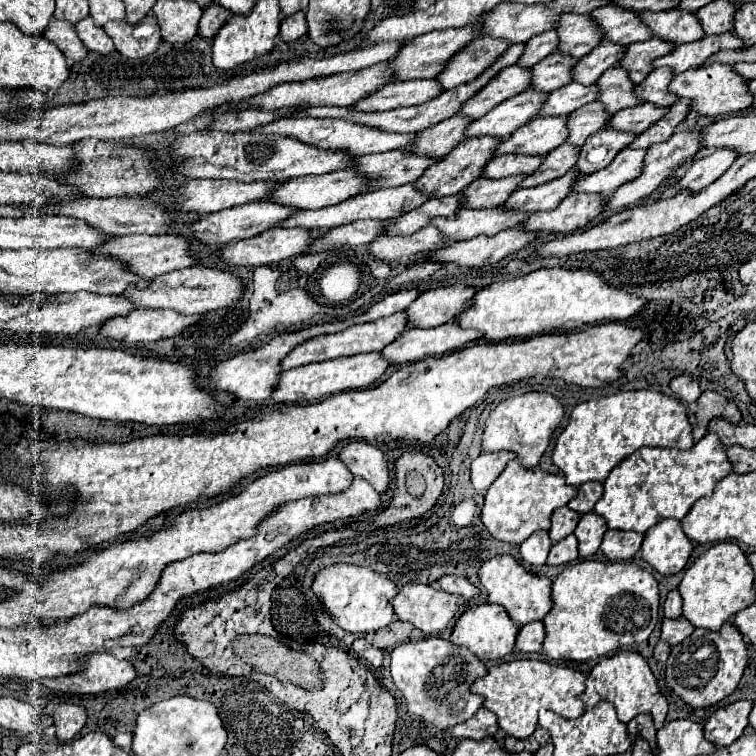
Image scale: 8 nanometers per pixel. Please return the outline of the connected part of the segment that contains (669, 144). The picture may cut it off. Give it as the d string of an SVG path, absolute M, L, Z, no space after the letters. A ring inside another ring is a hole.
M678 129L678 131L674 133L674 137L670 137L670 141L664 141L662 145L652 145L652 147L648 149L646 165L644 165L642 175L640 175L638 179L630 181L630 183L618 187L618 189L614 191L614 195L606 199L606 209L612 209L612 211L614 211L614 209L622 209L622 207L626 207L626 205L632 205L632 203L636 203L636 201L648 197L648 195L650 195L652 191L656 191L662 183L666 183L666 181L676 173L676 169L678 169L682 163L686 163L688 159L692 159L696 153L700 153L700 151L704 149L704 147L702 147L702 137L700 137L700 133L702 133L702 129L694 129L694 131Z

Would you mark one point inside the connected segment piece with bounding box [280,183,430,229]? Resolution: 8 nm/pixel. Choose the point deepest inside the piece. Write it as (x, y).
(385, 203)

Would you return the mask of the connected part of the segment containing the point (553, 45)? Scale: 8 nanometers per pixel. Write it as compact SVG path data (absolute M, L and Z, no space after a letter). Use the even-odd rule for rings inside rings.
M546 31L536 37L532 37L526 43L526 53L522 55L522 61L518 65L536 65L544 57L552 55L558 49L558 33L556 31Z

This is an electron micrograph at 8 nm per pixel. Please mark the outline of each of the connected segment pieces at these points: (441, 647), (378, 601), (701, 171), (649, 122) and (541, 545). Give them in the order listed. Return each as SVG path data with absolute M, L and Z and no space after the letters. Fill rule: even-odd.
M426 637L394 647L390 675L408 703L408 711L438 729L450 729L470 719L484 703L480 695L470 693L470 685L488 673L486 665L466 647L458 647L442 637Z
M356 565L326 567L316 575L312 591L324 603L324 609L334 617L334 621L350 633L376 633L378 629L390 625L394 619L390 601L396 595L396 585L388 577L378 575L372 569Z
M716 149L714 153L694 161L690 171L676 183L676 187L678 189L694 189L694 191L704 189L714 179L724 175L736 157L738 157L738 153L734 149Z
M642 103L634 109L624 109L622 113L612 115L608 127L614 127L618 131L642 133L644 129L658 123L668 111L670 111L670 107L656 107L652 103Z
M538 531L532 533L522 545L520 545L520 555L528 565L544 565L546 557L550 553L550 537L548 531Z

